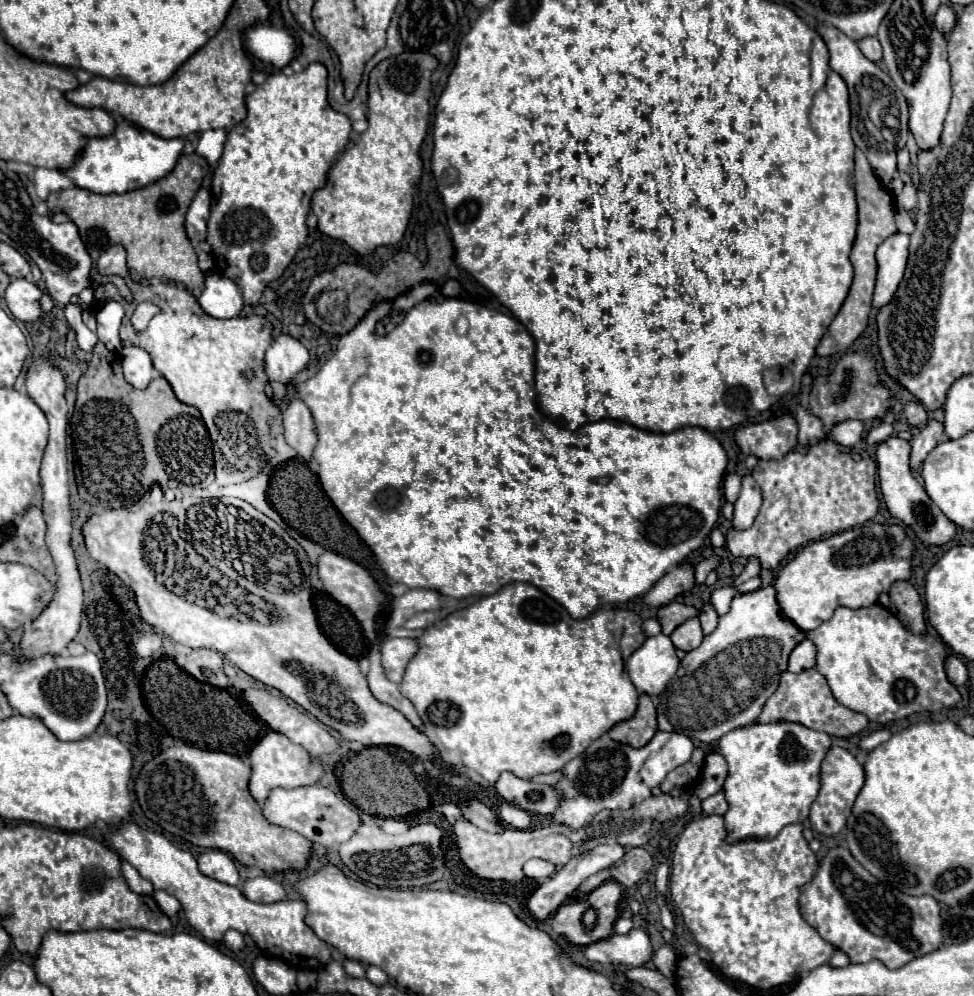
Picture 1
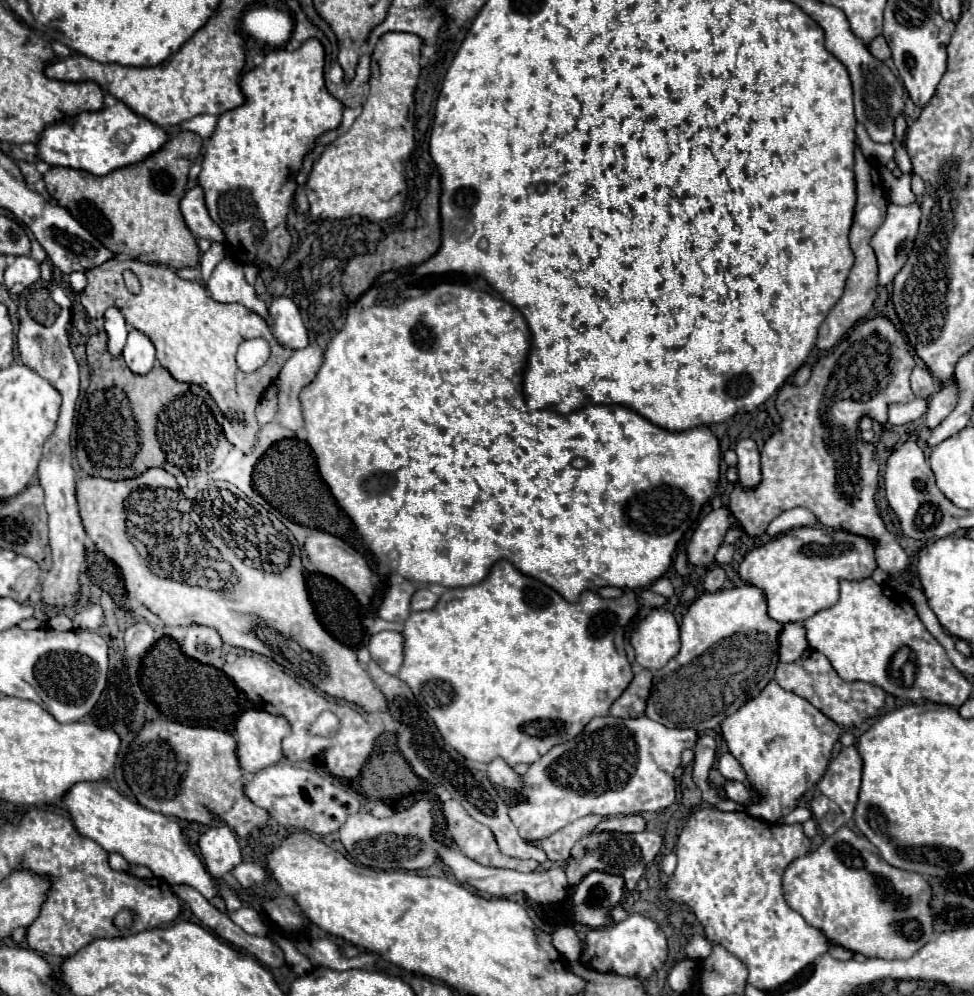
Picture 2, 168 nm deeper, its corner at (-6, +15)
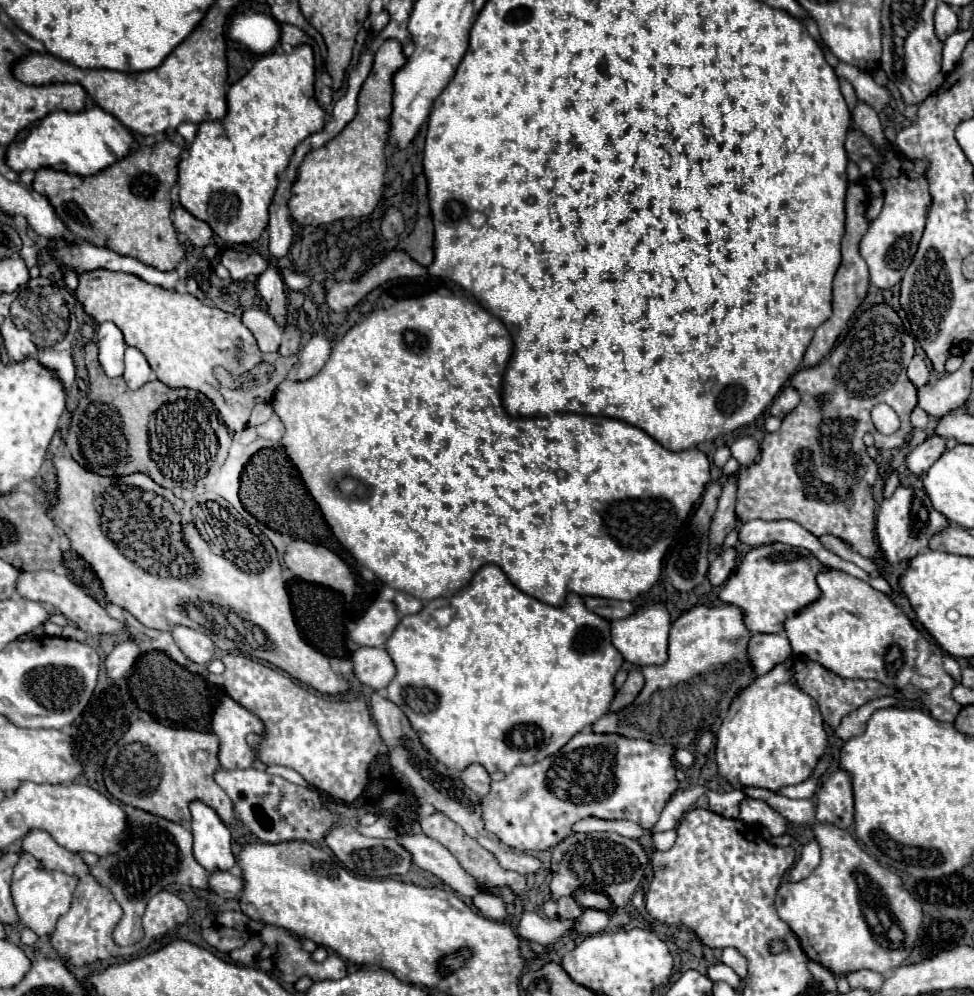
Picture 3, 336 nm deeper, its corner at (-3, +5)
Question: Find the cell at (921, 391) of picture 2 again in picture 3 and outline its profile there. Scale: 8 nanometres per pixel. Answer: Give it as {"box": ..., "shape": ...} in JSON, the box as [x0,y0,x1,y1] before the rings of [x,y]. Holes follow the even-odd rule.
{"box":[908,355,930,387],"shape":[[[914,355],[910,367],[908,367],[908,377],[916,387],[922,387],[930,379],[930,369],[926,367],[926,361],[920,355]]]}

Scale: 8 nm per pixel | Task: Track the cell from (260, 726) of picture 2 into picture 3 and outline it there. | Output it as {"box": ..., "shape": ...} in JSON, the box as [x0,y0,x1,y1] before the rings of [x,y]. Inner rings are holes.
{"box":[212,687,264,769],"shape":[[[214,687],[214,691],[218,693],[218,707],[214,709],[214,719],[212,719],[212,731],[218,735],[220,739],[220,749],[218,749],[218,761],[224,769],[248,769],[252,767],[256,755],[254,755],[254,749],[246,743],[246,735],[248,733],[262,733],[264,731],[264,725],[262,721],[252,715],[250,711],[246,711],[240,703],[236,703],[234,699],[230,699],[226,693],[218,691]]]}

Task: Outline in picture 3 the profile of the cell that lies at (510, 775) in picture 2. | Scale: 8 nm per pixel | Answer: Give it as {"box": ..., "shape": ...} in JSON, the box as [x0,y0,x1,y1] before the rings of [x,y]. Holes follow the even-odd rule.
{"box":[460,765,490,795],"shape":[[[482,765],[466,767],[466,771],[460,773],[460,779],[462,783],[466,783],[466,787],[470,787],[478,795],[486,795],[490,789],[490,775]]]}

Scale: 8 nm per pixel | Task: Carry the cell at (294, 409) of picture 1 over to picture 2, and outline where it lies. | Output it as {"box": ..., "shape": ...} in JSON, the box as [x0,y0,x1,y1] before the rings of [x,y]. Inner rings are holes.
{"box":[277,345,323,431],"shape":[[[309,345],[305,349],[293,351],[279,373],[279,411],[277,421],[293,431],[303,429],[303,413],[301,413],[301,389],[313,381],[317,369],[323,363],[323,351],[317,345]]]}

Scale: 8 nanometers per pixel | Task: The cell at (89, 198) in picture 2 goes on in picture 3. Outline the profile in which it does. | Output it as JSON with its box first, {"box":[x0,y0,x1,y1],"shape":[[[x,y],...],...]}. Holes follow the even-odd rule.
{"box":[34,131,186,271],"shape":[[[168,131],[164,141],[130,151],[118,163],[90,177],[38,169],[34,191],[50,199],[60,219],[78,239],[134,257],[160,271],[172,271],[184,259],[184,247],[178,243],[170,219],[170,189],[178,179],[182,147],[186,147],[186,141],[176,131]]]}

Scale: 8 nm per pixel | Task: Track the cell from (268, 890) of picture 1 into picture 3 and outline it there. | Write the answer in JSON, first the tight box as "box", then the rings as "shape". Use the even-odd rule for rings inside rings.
{"box":[208,871,242,899],"shape":[[[214,871],[208,875],[208,885],[224,899],[238,899],[242,891],[242,877],[228,871]]]}

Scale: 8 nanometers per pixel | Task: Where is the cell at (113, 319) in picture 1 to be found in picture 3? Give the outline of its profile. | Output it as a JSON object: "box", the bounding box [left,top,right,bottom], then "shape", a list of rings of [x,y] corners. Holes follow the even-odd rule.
{"box":[98,323,126,377],"shape":[[[100,323],[98,327],[98,357],[108,377],[120,377],[124,373],[126,341],[122,331],[114,323]]]}

